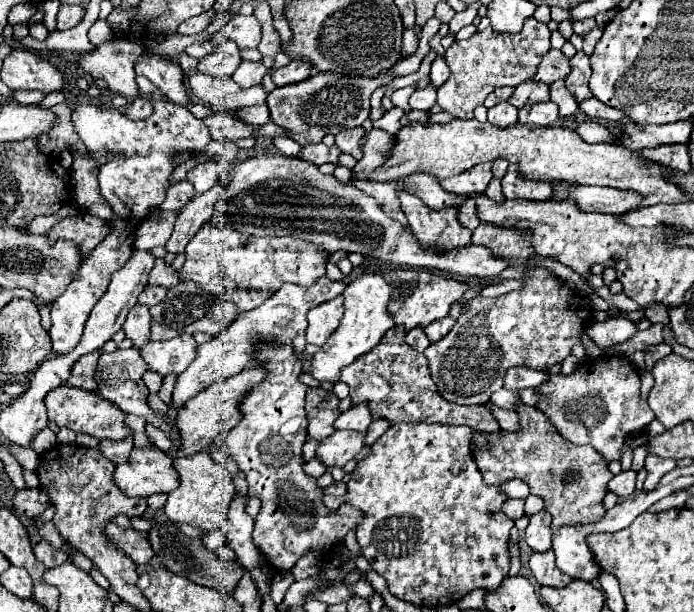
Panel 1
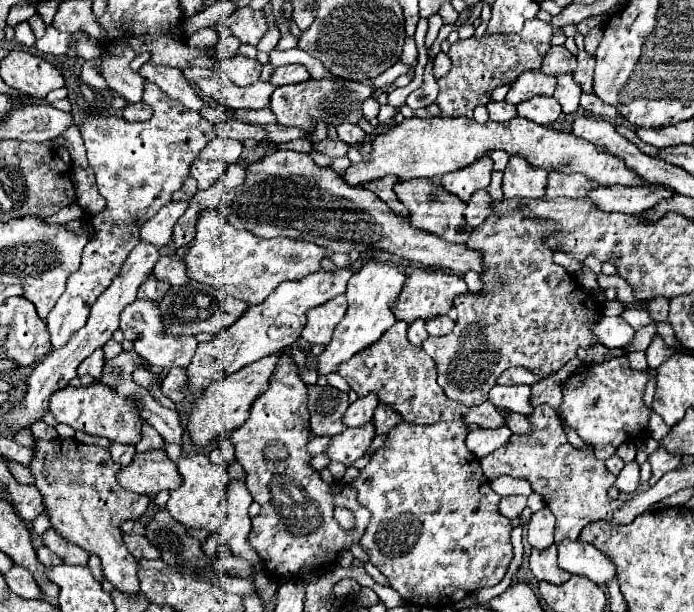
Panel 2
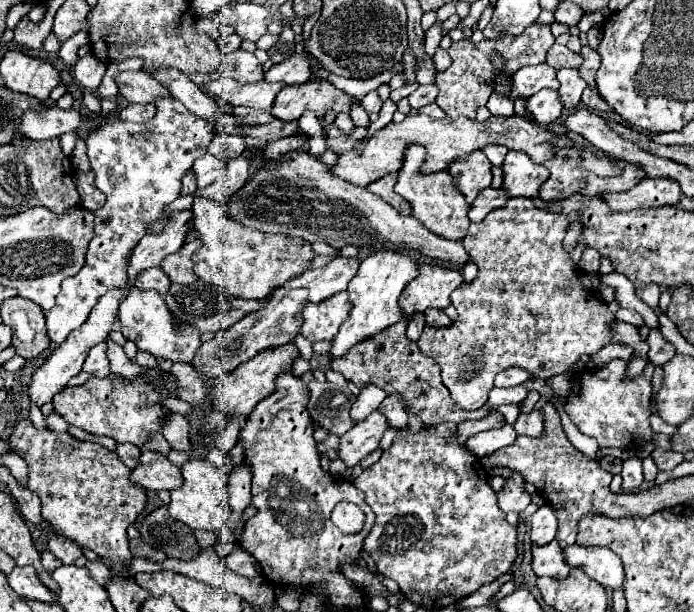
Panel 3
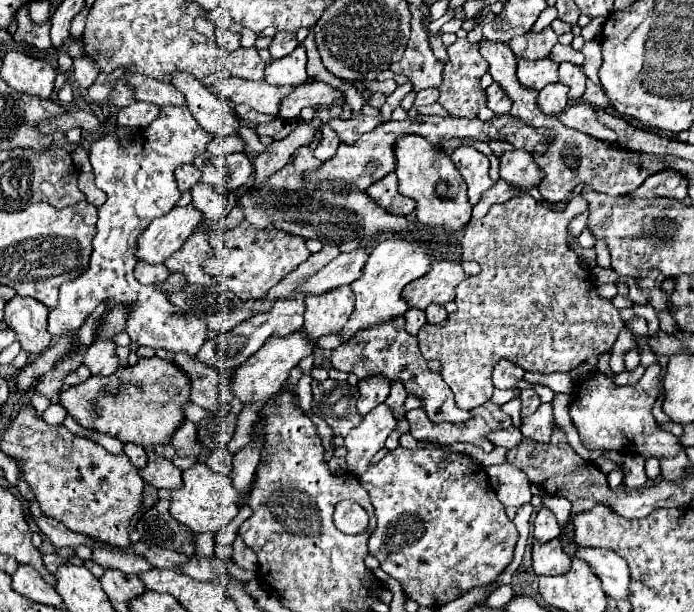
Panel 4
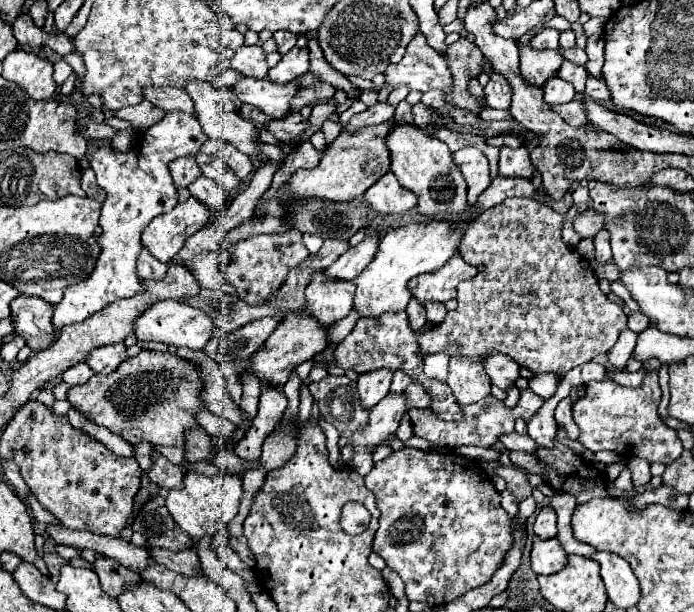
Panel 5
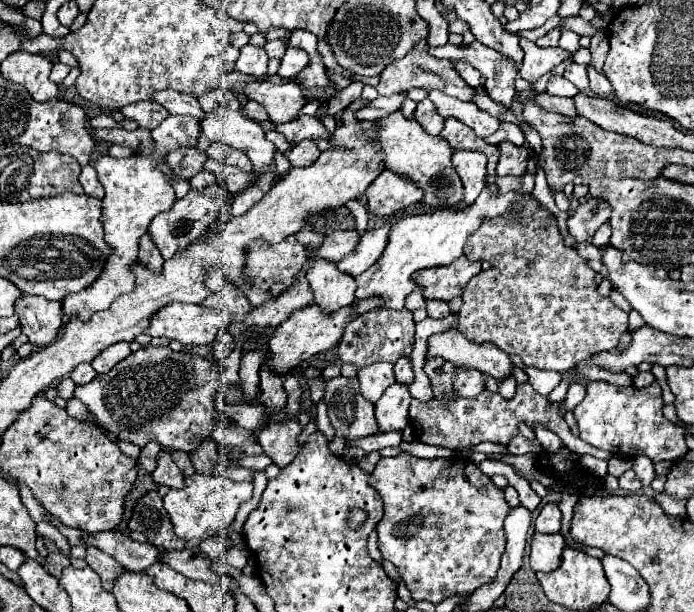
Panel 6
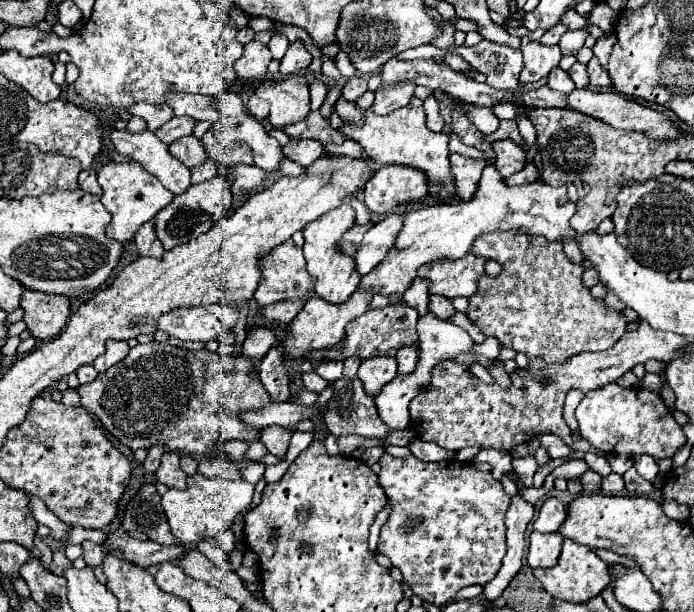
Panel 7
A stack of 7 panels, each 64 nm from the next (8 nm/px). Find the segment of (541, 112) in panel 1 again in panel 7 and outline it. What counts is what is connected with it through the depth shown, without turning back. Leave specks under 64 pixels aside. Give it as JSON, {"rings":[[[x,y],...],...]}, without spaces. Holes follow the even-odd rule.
{"rings":[[[556,66],[556,68],[550,72],[550,76],[548,76],[548,86],[550,86],[552,90],[562,92],[562,94],[568,94],[568,92],[574,90],[574,82],[570,80],[570,74],[568,74],[566,70],[562,70],[560,66]]]}

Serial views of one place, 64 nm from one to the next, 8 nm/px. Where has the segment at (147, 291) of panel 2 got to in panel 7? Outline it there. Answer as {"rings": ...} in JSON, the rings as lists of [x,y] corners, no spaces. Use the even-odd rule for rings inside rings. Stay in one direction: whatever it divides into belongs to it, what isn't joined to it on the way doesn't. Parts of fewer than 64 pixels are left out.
{"rings":[[[148,220],[146,224],[142,224],[134,236],[134,242],[138,246],[138,252],[142,256],[154,256],[160,258],[164,254],[164,246],[160,244],[160,240],[156,238],[156,228],[154,228],[154,220]]]}

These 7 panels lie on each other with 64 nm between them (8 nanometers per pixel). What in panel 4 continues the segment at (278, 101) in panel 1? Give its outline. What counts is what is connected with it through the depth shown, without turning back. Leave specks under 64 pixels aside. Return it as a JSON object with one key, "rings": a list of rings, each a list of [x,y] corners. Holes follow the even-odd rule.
{"rings":[[[306,82],[296,86],[292,96],[284,98],[284,104],[280,106],[280,118],[296,118],[306,106],[328,108],[334,104],[344,104],[344,96],[340,94],[340,90],[324,82]]]}

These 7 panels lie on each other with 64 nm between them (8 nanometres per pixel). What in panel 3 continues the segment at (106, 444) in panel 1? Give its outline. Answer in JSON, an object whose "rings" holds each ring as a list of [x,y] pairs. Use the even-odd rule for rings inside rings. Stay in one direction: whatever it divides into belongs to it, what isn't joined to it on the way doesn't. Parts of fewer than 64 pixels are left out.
{"rings":[[[118,444],[116,454],[128,468],[136,468],[140,464],[140,448],[132,444]]]}

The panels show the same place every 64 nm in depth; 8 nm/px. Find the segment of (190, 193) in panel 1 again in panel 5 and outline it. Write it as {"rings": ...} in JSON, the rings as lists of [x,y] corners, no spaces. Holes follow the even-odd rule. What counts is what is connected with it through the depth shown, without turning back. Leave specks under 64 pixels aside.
{"rings":[[[182,156],[178,160],[172,160],[168,164],[168,168],[170,168],[172,178],[174,178],[174,184],[178,188],[188,186],[192,180],[196,180],[200,176],[200,166],[196,164],[196,158],[194,156]]]}

